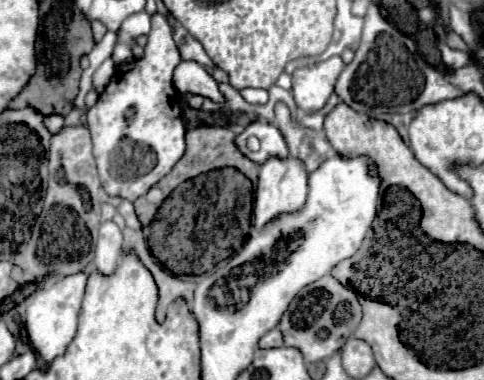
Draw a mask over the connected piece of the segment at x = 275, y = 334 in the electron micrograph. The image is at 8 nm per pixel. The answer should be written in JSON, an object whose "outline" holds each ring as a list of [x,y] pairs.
{"outline":[[[273,328],[259,340],[259,348],[277,348],[277,346],[283,346],[283,336],[279,328]]]}

